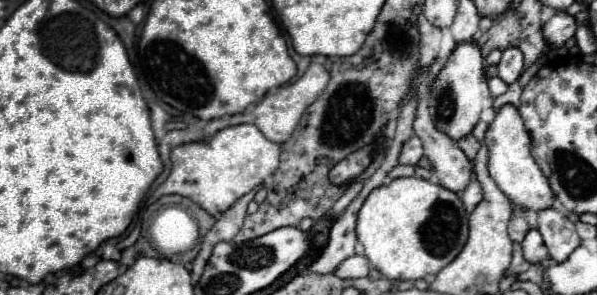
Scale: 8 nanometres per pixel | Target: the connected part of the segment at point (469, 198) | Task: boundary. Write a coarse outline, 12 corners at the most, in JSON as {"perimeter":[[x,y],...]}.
{"perimeter":[[472,176],[462,194],[462,204],[472,212],[482,200],[482,188]]}

